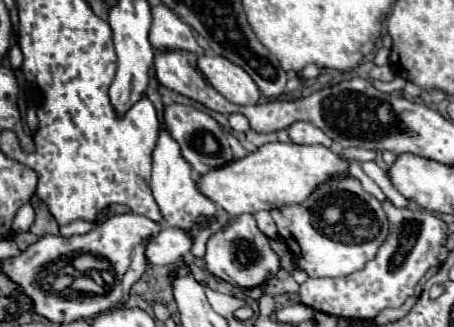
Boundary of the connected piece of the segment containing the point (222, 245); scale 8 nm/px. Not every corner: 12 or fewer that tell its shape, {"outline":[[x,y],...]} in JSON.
{"outline":[[252,214],[206,242],[216,278],[252,288],[280,270]]}

